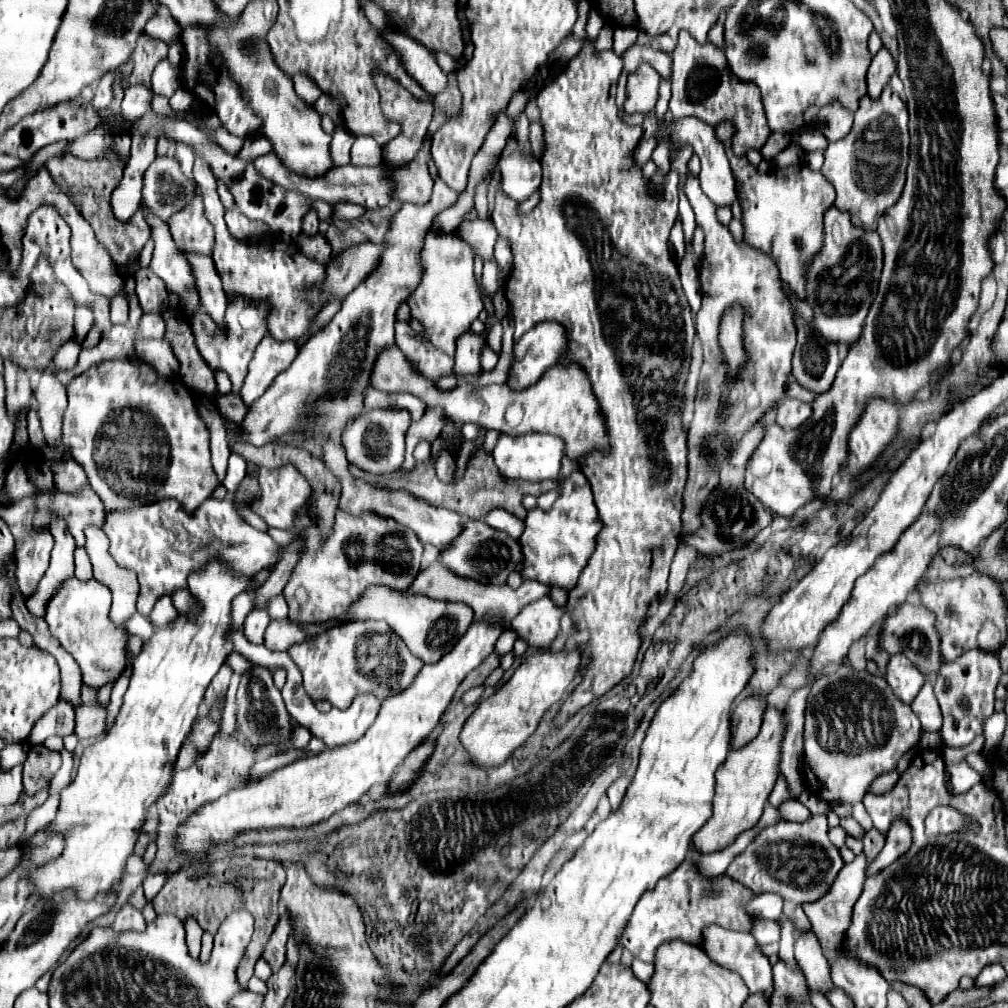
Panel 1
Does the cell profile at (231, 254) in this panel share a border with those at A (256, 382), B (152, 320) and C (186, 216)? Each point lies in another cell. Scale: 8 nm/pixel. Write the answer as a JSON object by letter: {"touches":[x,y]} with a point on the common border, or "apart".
{"A":{"touches":[281,340]},"B":"apart","C":{"touches":[209,221]}}

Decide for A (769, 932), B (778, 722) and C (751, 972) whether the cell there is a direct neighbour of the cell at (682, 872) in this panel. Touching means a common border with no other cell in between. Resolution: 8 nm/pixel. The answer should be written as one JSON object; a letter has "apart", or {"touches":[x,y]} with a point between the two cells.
{"A":{"touches":[753,925]},"B":{"touches":[697,847]},"C":{"touches":[723,927]}}

